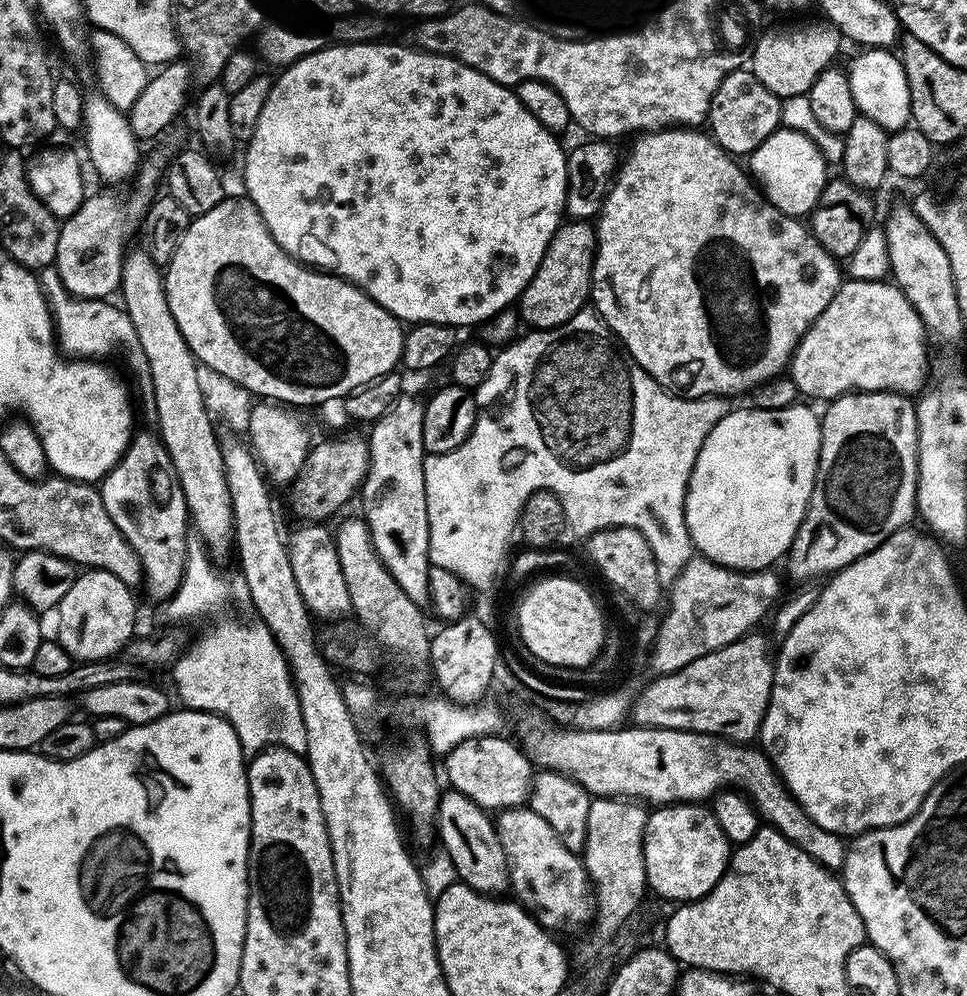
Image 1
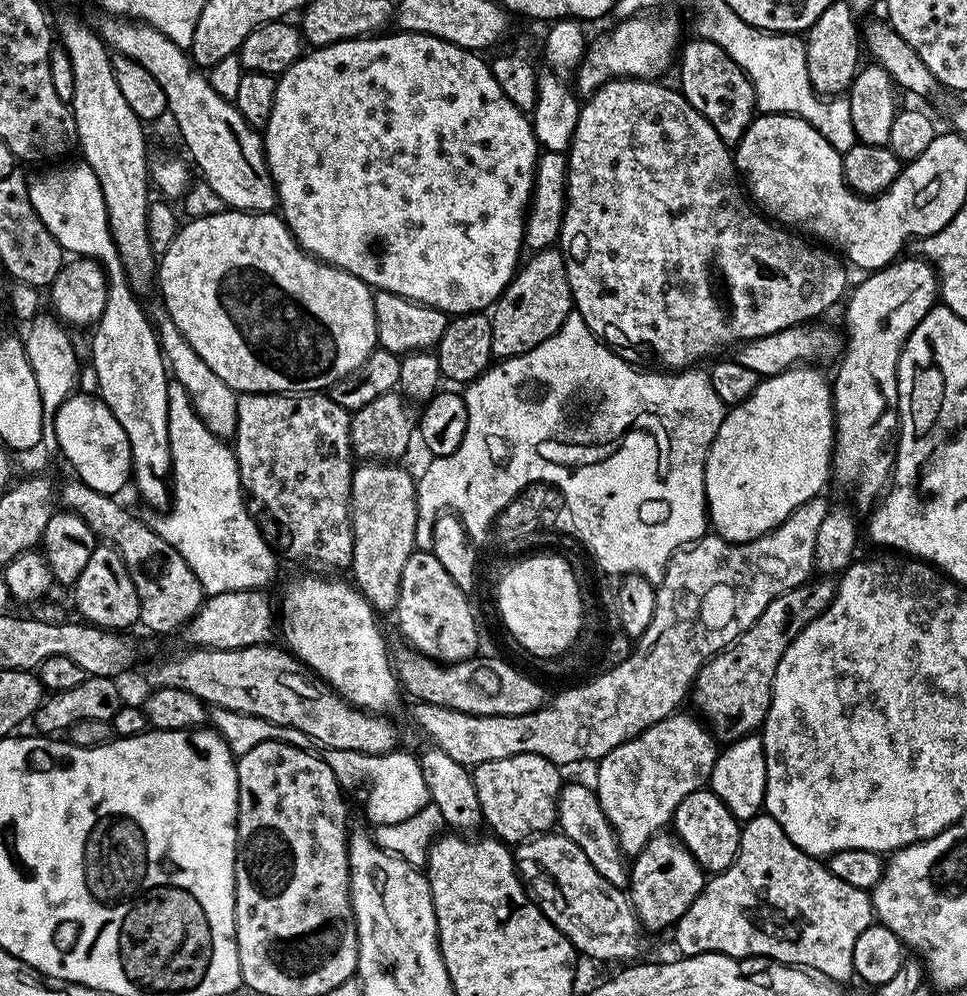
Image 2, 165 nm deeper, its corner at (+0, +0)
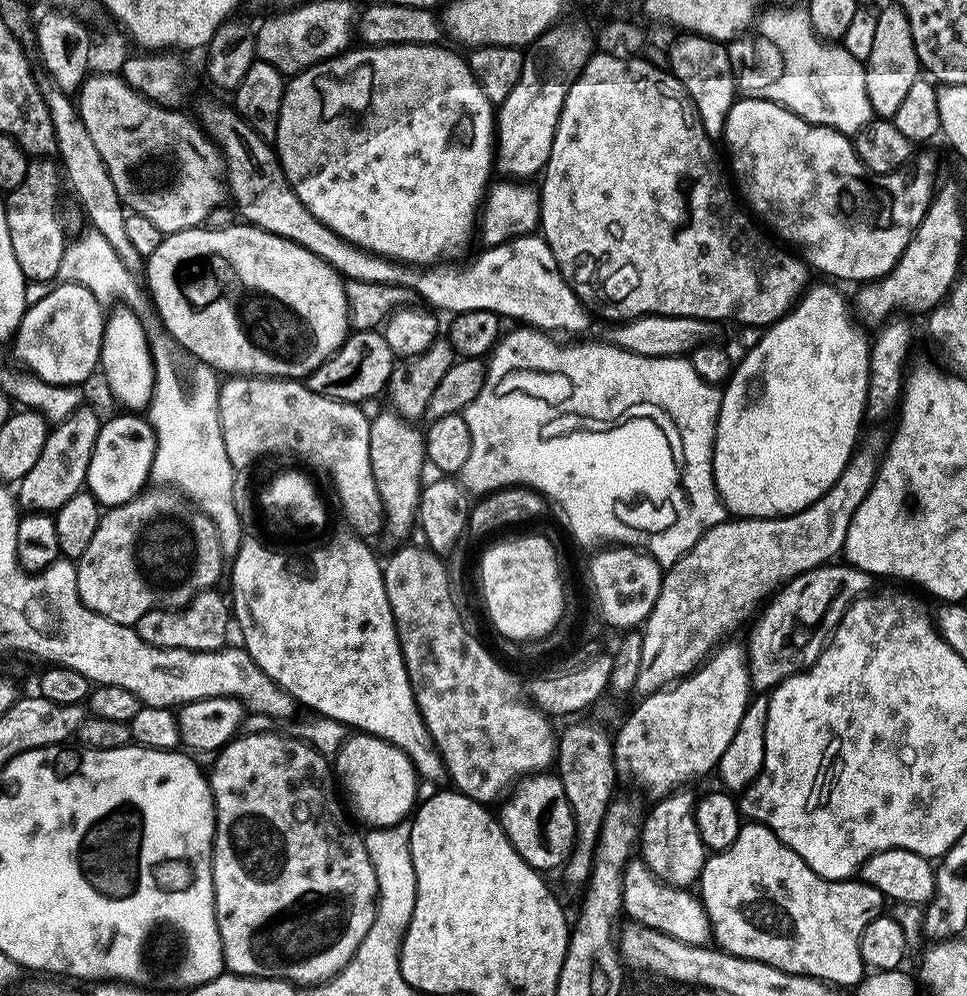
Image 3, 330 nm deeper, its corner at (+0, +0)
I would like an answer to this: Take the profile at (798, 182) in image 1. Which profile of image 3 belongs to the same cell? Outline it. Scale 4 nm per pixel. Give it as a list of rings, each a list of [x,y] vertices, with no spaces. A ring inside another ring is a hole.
[[[737,98],[724,115],[722,141],[732,163],[732,176],[748,199],[747,207],[757,212],[782,239],[813,269],[840,280],[871,282],[887,276],[911,242],[932,200],[932,175],[936,164],[924,156],[915,161],[916,169],[904,185],[903,175],[877,176],[857,158],[853,141],[841,132],[821,124],[806,122],[798,114],[774,100]]]

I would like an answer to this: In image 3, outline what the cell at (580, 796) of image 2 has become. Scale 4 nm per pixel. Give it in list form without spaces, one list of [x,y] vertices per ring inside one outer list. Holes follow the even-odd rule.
[[[633,858],[624,867],[624,881],[620,891],[622,912],[629,921],[642,924],[647,928],[658,930],[662,934],[670,934],[670,938],[678,938],[678,942],[691,944],[708,944],[712,935],[712,927],[708,925],[708,915],[700,902],[699,895],[692,896],[687,887],[673,886],[660,880],[644,865],[643,859]]]

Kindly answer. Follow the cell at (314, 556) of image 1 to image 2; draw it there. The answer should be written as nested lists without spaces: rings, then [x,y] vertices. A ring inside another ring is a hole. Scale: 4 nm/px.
[[[246,392],[238,399],[238,426],[234,437],[234,451],[236,461],[240,467],[240,479],[246,485],[247,495],[251,503],[268,511],[268,516],[284,531],[284,544],[288,552],[296,560],[305,560],[308,564],[317,564],[317,569],[336,568],[339,564],[347,565],[352,559],[352,470],[354,457],[352,455],[352,443],[350,442],[351,415],[338,406],[324,392],[305,392],[303,394],[269,394],[266,392]]]

